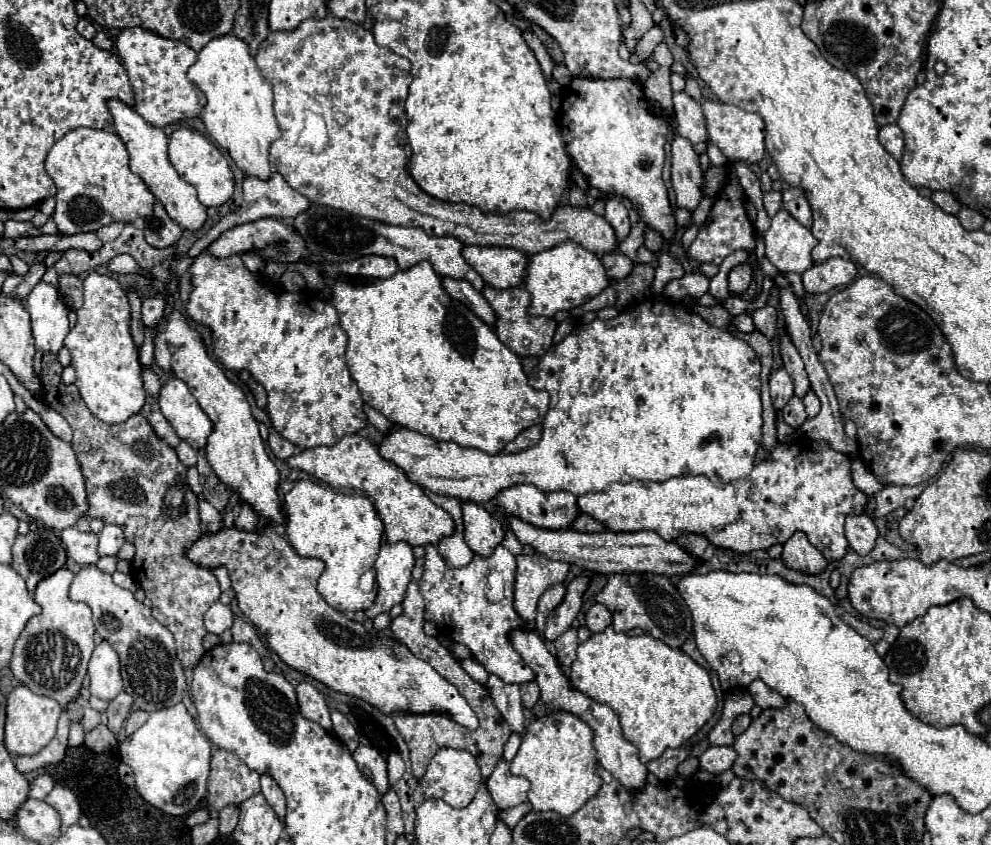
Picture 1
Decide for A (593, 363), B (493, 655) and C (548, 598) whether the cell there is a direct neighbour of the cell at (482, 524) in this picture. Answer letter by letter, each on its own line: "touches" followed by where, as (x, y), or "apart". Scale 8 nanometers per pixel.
A: touches (475, 502)
B: touches (488, 554)
C: apart

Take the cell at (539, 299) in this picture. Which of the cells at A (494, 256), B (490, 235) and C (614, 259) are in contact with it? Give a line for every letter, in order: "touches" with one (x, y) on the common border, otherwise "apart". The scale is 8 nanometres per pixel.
A: touches (525, 270)
B: touches (569, 240)
C: touches (604, 269)

